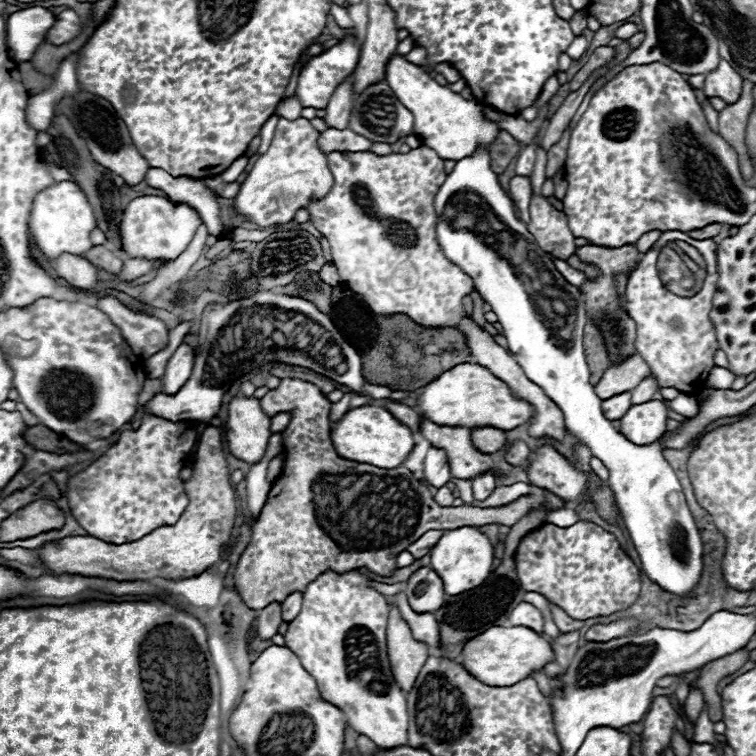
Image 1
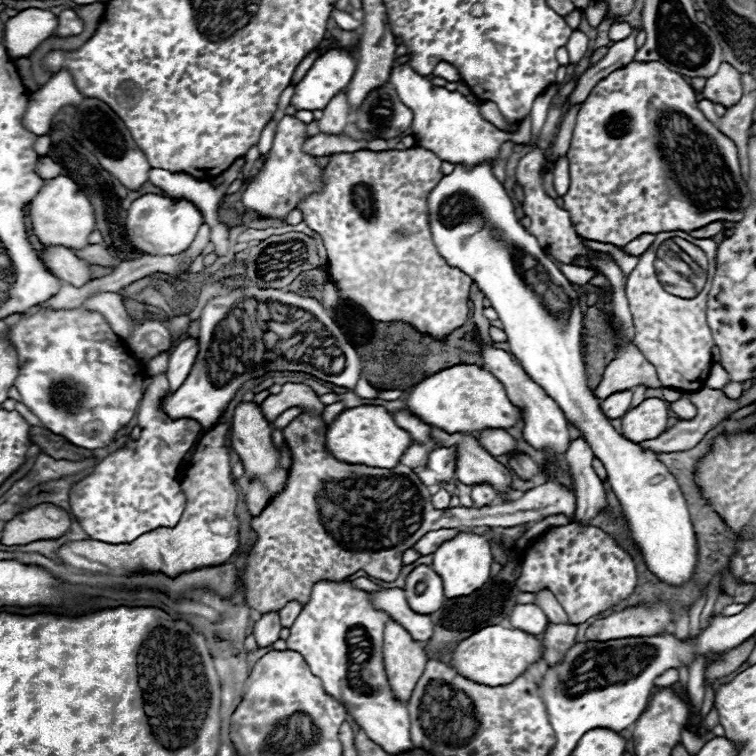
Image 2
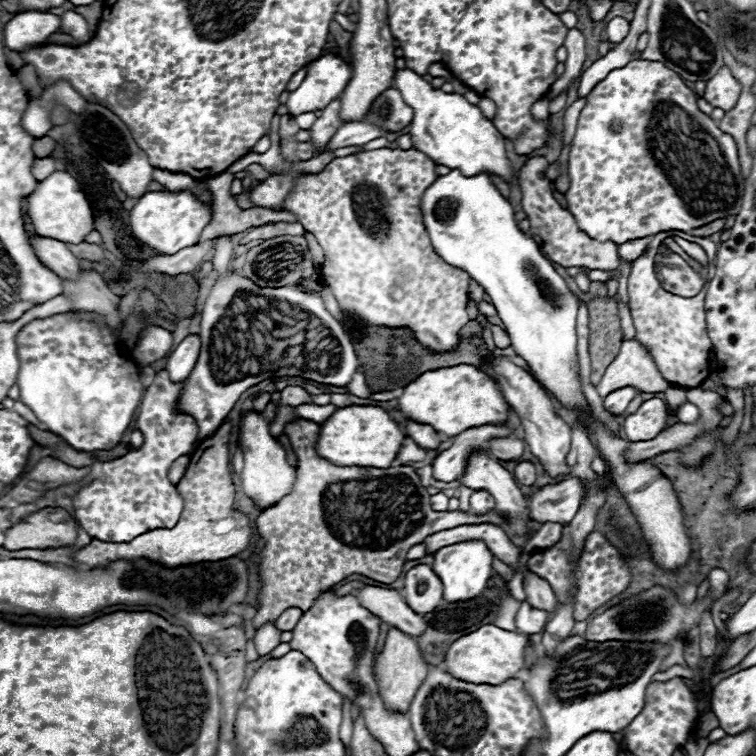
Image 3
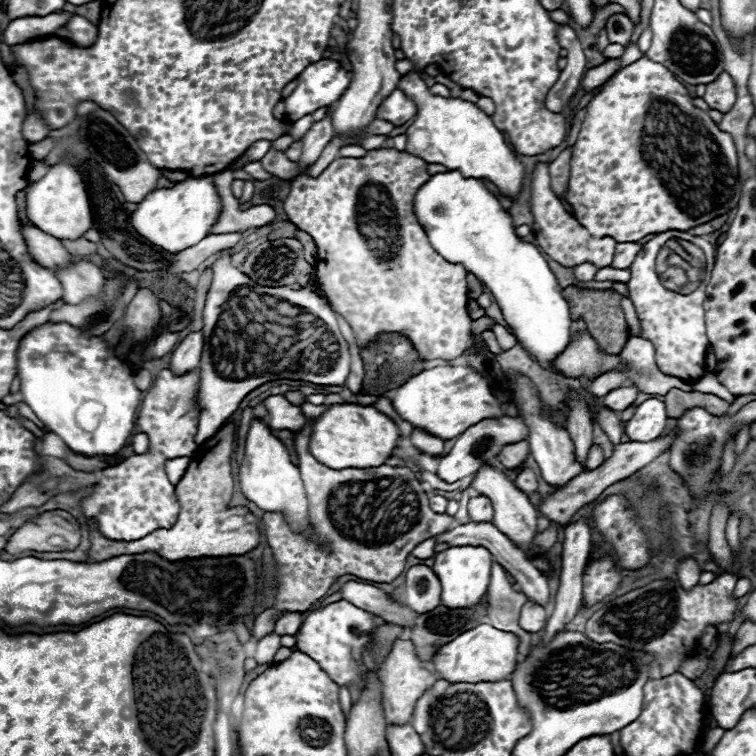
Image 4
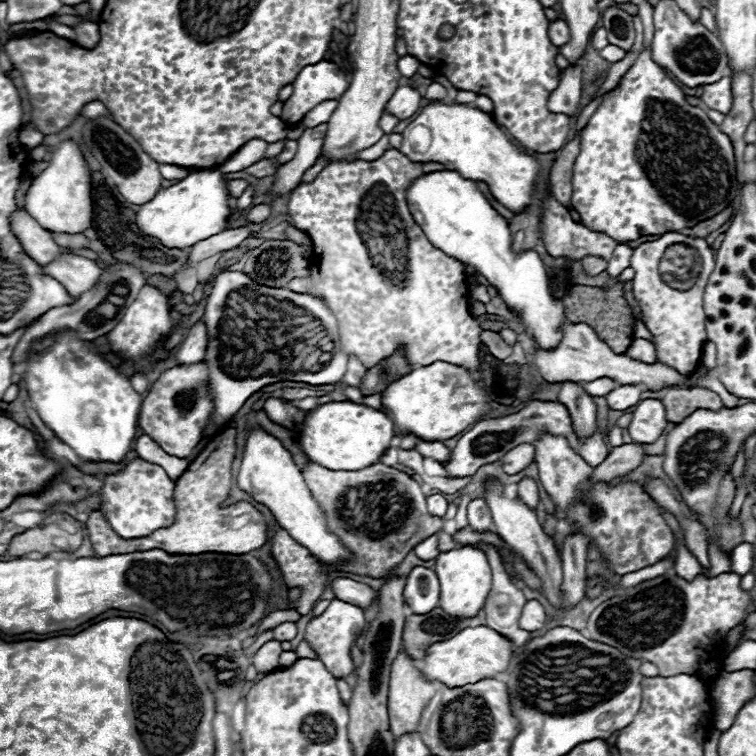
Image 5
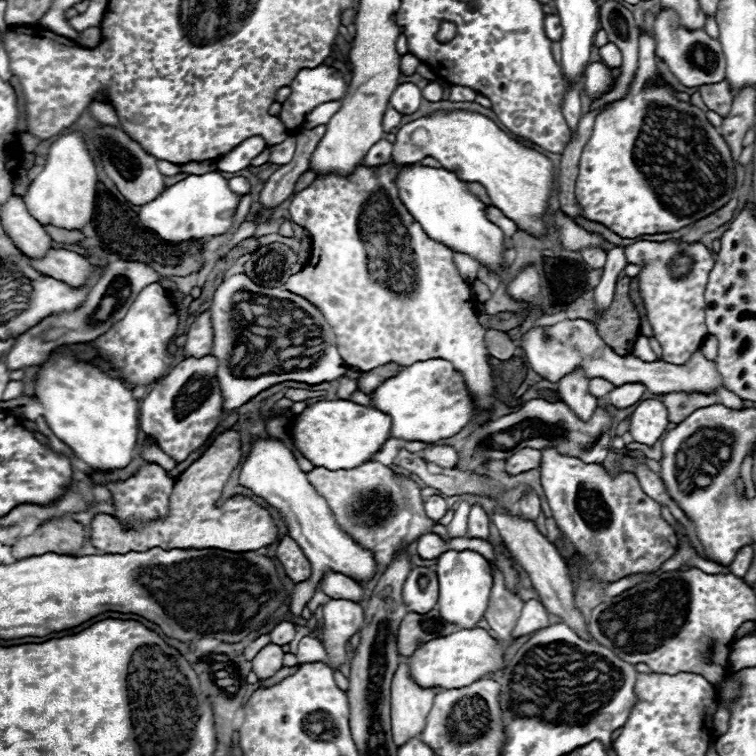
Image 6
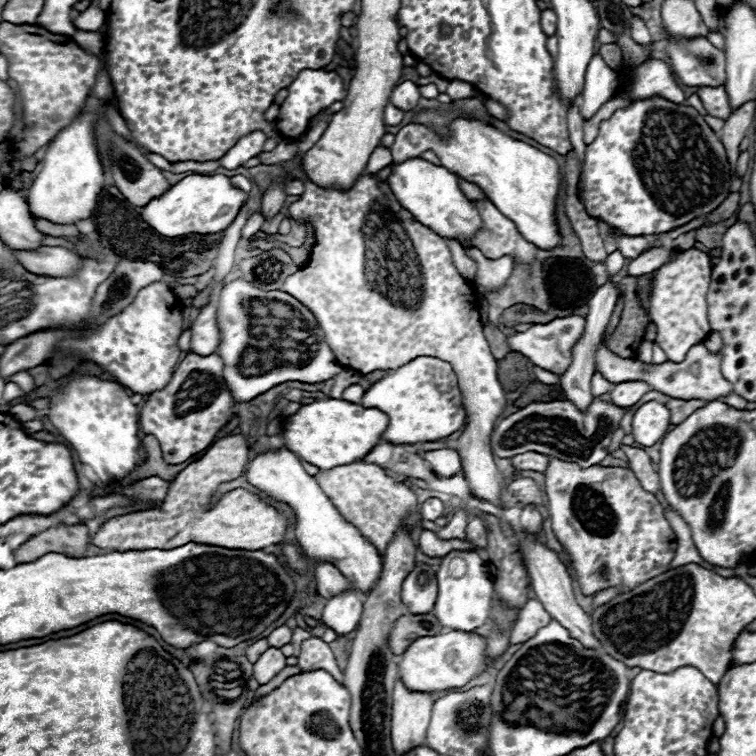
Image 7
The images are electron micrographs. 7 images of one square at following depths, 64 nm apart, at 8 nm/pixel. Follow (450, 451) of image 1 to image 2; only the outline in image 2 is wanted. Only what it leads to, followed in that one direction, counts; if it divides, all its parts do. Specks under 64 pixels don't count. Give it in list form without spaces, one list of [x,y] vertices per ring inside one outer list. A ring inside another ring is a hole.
[[[432,428],[432,438],[442,446],[458,446],[456,480],[462,484],[490,484],[498,494],[512,490],[512,474],[492,454],[488,454],[470,434],[448,434]]]

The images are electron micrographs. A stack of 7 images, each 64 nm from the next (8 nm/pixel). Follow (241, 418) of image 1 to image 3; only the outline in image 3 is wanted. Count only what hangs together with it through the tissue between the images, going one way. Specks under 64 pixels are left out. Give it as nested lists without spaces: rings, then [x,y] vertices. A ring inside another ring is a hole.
[[[248,412],[242,418],[240,426],[240,446],[244,452],[244,470],[240,474],[242,490],[248,498],[252,498],[262,510],[278,504],[284,496],[288,496],[296,484],[296,468],[288,464],[286,450],[282,444],[270,434],[268,422],[258,412]]]

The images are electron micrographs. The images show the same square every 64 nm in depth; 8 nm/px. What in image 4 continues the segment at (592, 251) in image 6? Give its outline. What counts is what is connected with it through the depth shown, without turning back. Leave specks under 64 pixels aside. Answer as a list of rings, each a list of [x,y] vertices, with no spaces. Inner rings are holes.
[[[580,264],[580,266],[576,268],[576,278],[582,280],[582,282],[590,282],[590,280],[594,280],[594,276],[596,276],[598,270],[600,270],[600,268],[596,268],[594,264]]]

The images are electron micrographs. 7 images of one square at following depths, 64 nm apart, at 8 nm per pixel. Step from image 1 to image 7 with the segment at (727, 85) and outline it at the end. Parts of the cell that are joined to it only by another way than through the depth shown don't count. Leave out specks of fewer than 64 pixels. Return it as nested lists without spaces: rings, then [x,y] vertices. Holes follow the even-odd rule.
[[[724,86],[720,88],[700,88],[698,96],[706,108],[706,112],[714,118],[722,118],[726,120],[730,116],[730,102],[728,102],[728,94],[724,90]]]

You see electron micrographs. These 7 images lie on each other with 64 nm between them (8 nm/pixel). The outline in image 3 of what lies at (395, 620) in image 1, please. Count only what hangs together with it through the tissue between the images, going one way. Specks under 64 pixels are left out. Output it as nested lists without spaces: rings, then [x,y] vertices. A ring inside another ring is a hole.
[[[392,628],[388,632],[384,650],[382,650],[382,654],[378,656],[378,662],[376,662],[376,678],[378,678],[378,684],[380,684],[380,694],[382,694],[384,706],[392,712],[406,714],[414,696],[416,696],[416,692],[418,692],[418,688],[420,688],[420,684],[426,680],[426,674],[428,674],[428,664],[420,656],[416,640],[406,636],[398,628]]]

